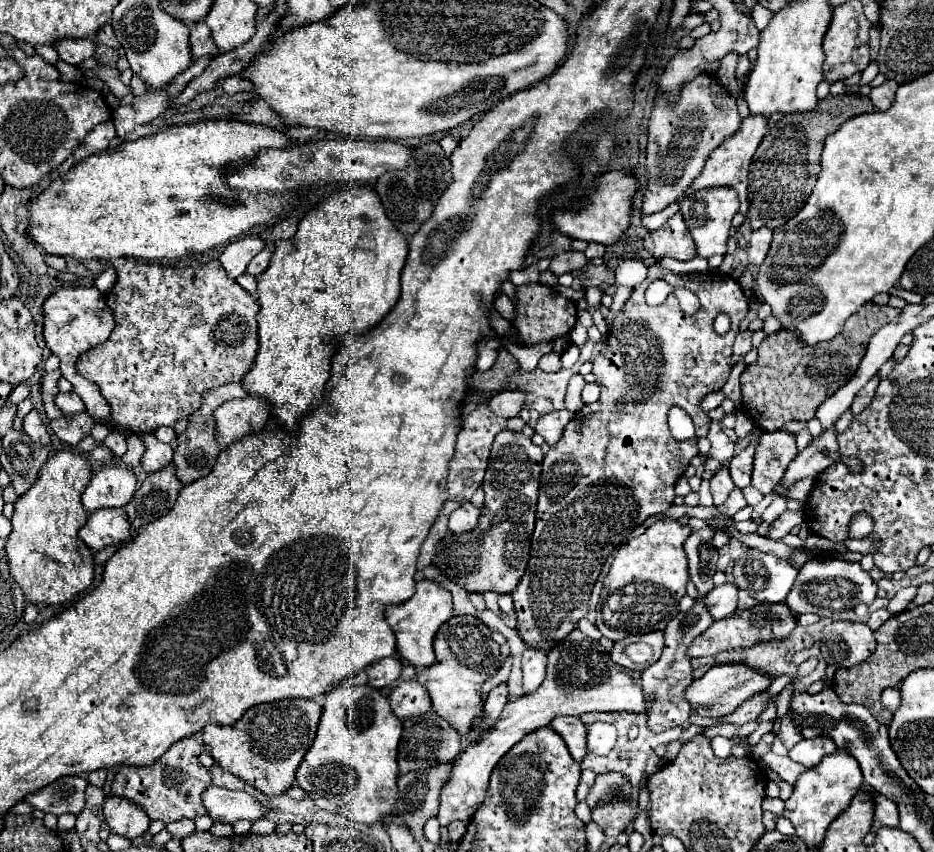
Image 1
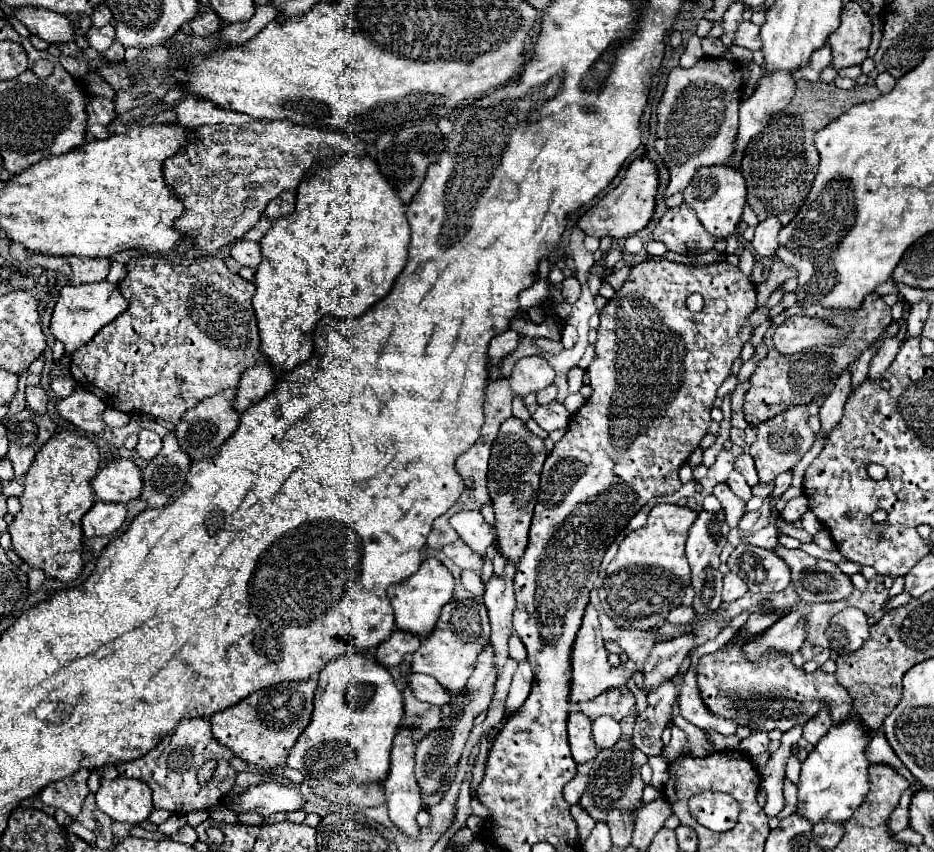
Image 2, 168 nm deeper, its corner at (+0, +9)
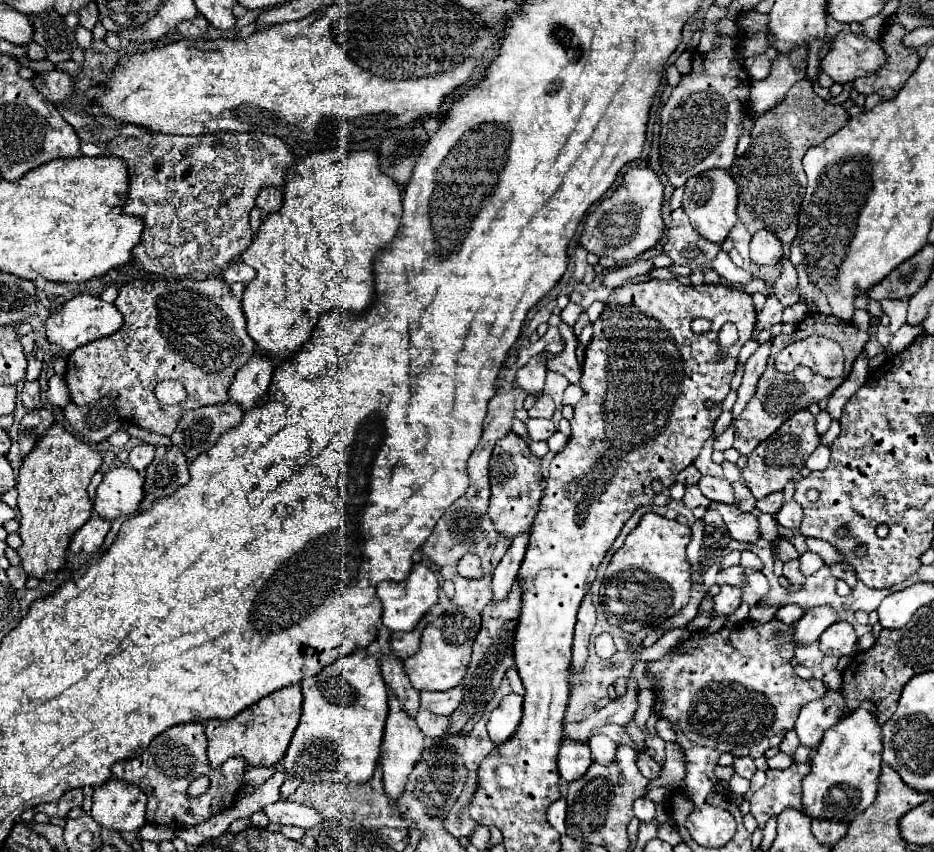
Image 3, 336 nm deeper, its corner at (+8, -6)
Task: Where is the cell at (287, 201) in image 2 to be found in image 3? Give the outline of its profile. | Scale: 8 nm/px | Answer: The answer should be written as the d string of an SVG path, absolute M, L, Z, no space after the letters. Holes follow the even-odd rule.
M268 187L262 189L262 193L256 199L256 205L264 215L276 213L282 207L282 187Z

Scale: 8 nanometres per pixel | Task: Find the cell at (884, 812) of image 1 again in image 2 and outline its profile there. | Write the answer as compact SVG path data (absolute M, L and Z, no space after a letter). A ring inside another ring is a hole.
M908 788L908 790L902 794L896 810L892 812L892 816L890 816L890 820L888 820L888 826L890 826L890 830L892 830L894 834L900 832L900 830L906 830L906 828L910 826L910 822L908 822L908 810L910 810L910 798L912 798L912 796L914 796L914 790Z

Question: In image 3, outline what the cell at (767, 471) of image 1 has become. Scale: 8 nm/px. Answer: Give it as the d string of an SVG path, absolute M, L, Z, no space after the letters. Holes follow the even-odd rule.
M804 409L794 413L782 427L770 435L770 439L764 439L748 457L748 463L742 471L744 483L750 487L752 495L756 499L762 499L770 493L782 491L784 485L804 467L806 459L814 453L814 449L820 445L820 437L814 429L814 417Z

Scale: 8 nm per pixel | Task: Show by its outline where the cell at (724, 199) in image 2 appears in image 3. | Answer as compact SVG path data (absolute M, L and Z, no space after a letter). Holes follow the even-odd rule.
M710 169L710 171L704 171L704 173L692 177L686 183L682 209L688 213L692 227L702 237L706 237L708 241L720 245L720 243L724 243L730 229L738 221L736 203L738 203L738 191L736 191L736 183L734 183L732 175L728 171L724 171L724 169Z

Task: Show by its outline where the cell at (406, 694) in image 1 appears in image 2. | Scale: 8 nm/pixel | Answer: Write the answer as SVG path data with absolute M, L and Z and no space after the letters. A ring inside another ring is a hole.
M410 674L408 680L410 680L410 688L418 700L430 702L436 706L448 704L448 700L450 700L448 690L442 684L438 684L434 678L430 678L426 674Z

